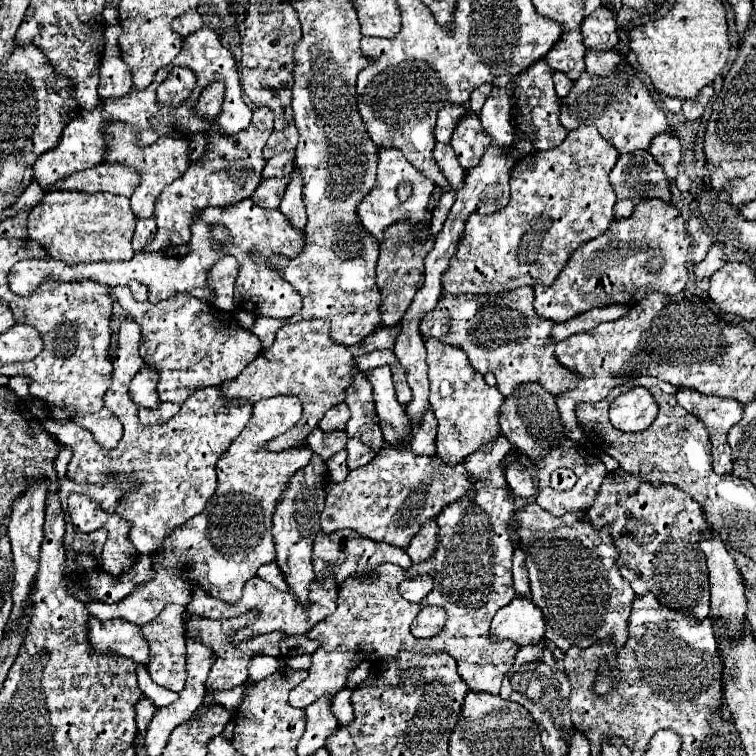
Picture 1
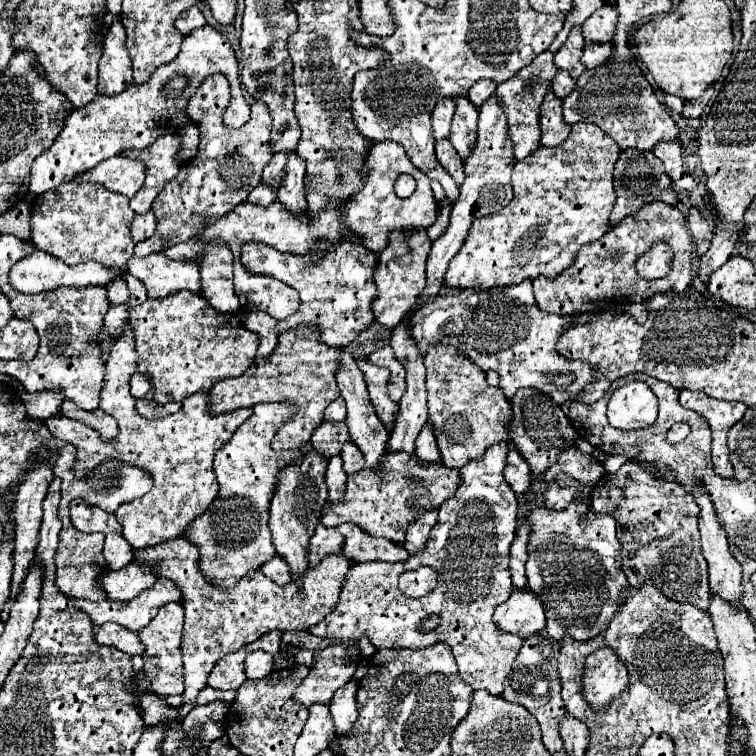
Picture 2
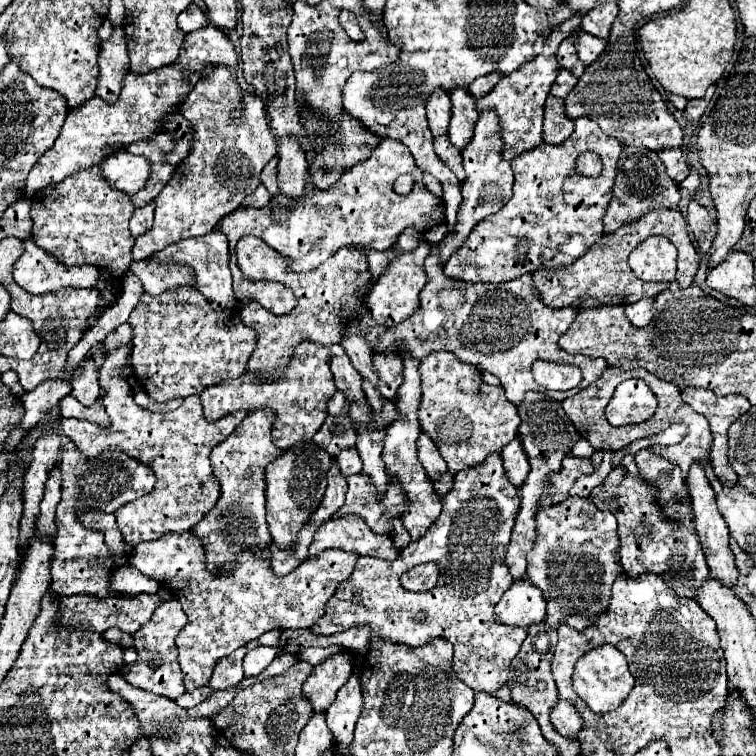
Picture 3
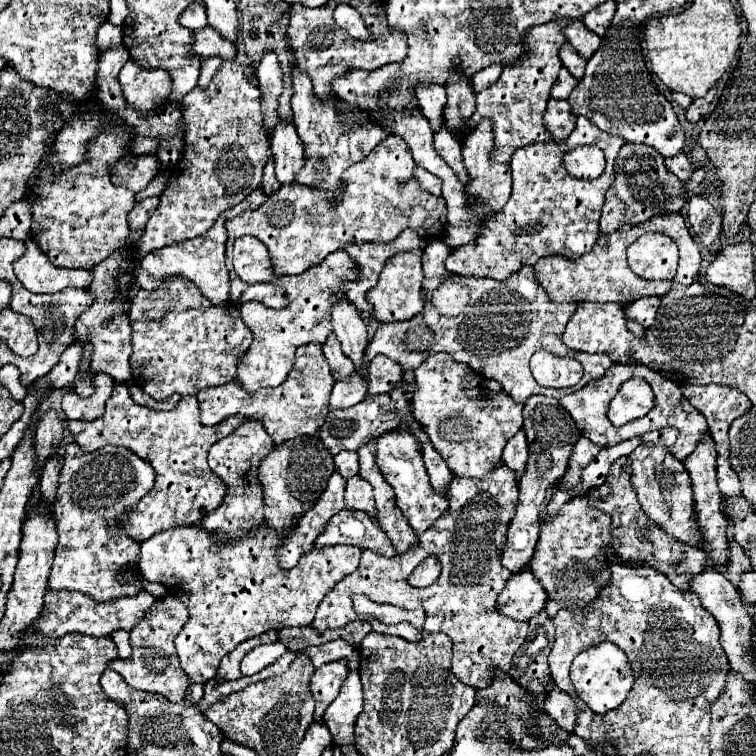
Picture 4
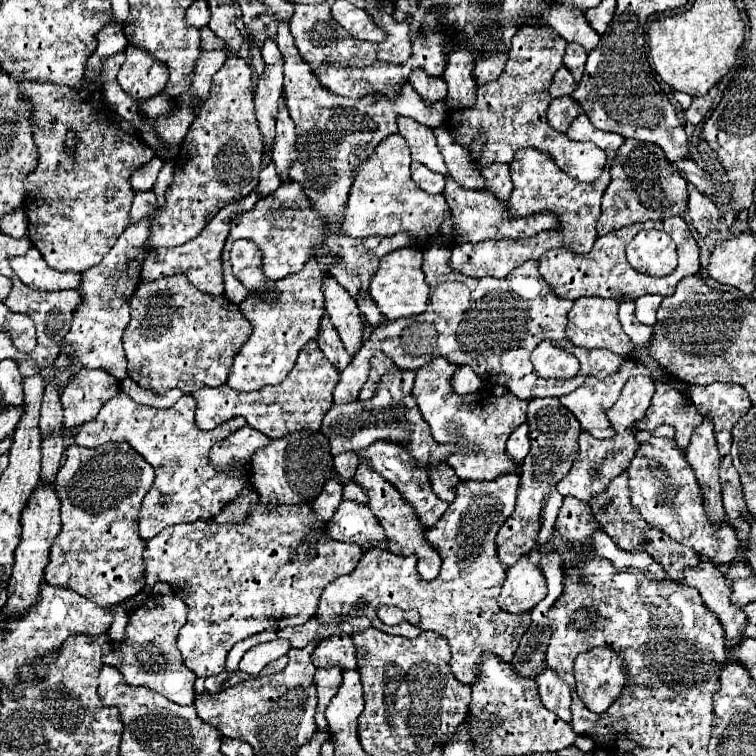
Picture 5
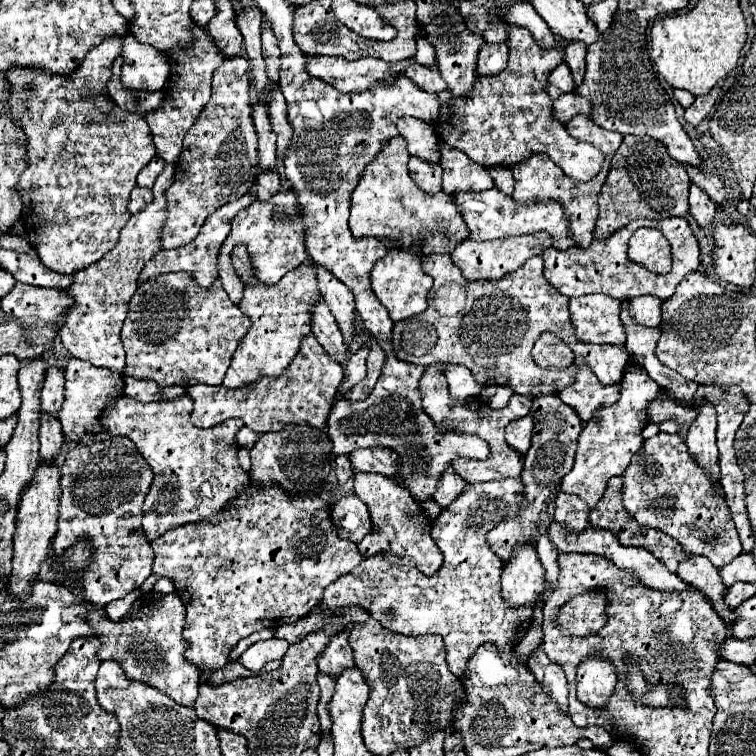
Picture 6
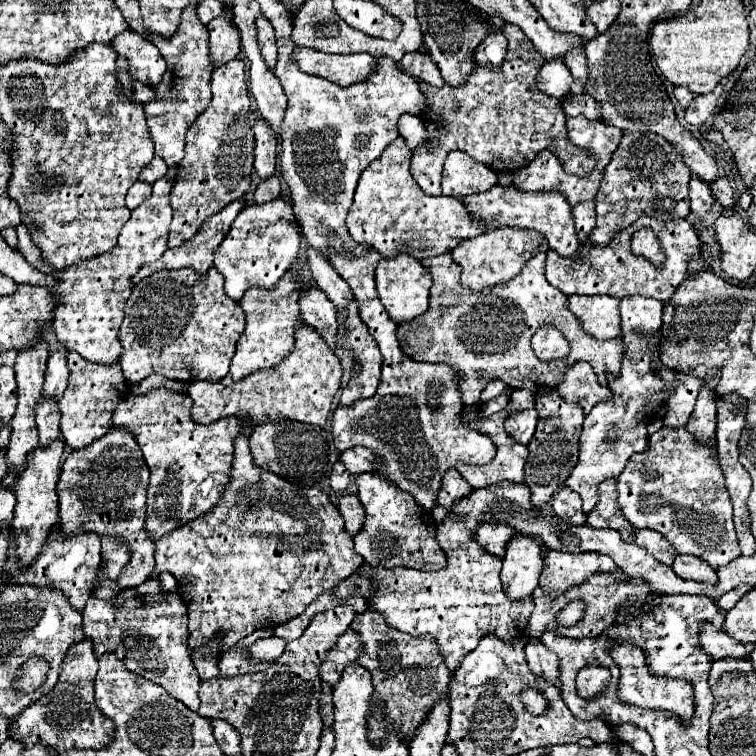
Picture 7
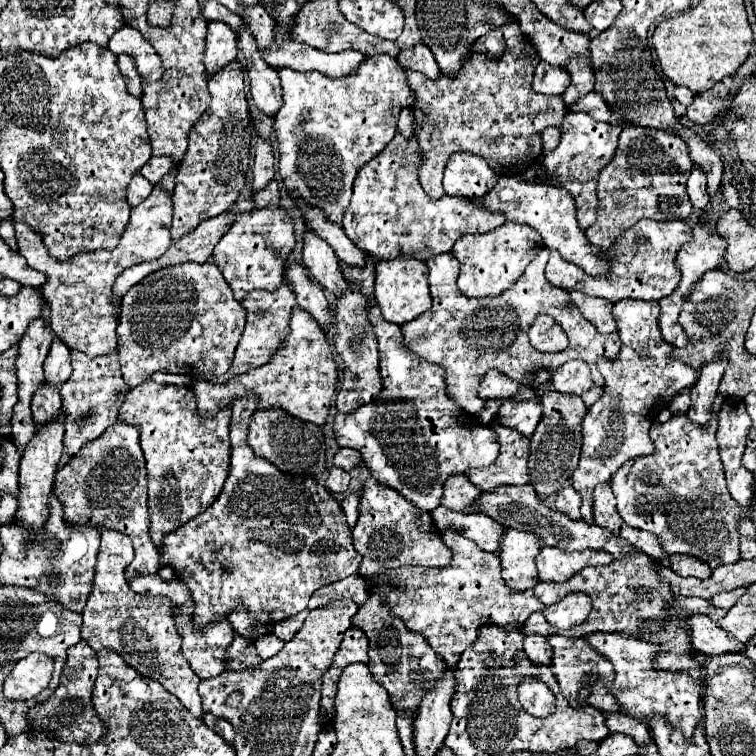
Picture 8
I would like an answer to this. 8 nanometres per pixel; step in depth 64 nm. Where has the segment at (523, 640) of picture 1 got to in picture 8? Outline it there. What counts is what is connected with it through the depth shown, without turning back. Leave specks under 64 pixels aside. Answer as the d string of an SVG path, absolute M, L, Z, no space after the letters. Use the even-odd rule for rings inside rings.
M504 528L500 540L500 562L502 562L502 578L512 590L528 590L538 582L536 576L536 556L540 552L540 540L522 530Z

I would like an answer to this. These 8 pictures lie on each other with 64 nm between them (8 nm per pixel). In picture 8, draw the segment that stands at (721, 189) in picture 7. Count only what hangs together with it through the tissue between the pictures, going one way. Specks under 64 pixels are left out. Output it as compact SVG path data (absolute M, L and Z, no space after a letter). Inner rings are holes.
M724 182L724 192L722 192L722 196L724 196L724 200L728 202L728 206L734 206L734 208L742 210L742 206L740 206L740 202L738 202L738 190L736 190L734 184Z

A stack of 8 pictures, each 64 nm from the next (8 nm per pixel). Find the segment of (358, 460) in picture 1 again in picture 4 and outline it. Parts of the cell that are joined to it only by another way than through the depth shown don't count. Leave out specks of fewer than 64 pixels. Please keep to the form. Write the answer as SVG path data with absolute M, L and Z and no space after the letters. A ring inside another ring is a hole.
M340 452L334 456L334 464L336 464L336 470L348 480L352 476L358 474L358 454L356 452Z

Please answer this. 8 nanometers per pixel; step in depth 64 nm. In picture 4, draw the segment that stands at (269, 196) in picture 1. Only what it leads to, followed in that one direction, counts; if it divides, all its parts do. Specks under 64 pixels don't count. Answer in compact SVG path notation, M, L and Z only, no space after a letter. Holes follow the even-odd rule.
M256 188L244 202L240 202L238 206L232 206L228 208L226 212L222 212L218 216L218 220L214 222L214 226L204 232L204 236L198 236L198 238L192 238L192 240L186 240L186 242L180 242L180 244L172 244L172 246L166 246L166 248L160 248L156 252L150 252L142 258L142 268L146 272L152 274L152 278L168 278L168 276L184 276L188 280L192 280L200 292L212 302L212 304L220 304L220 302L228 302L228 270L226 270L226 264L224 264L224 244L226 244L226 230L224 230L224 224L226 220L238 216L240 212L248 210L248 208L258 208L262 202L266 200L264 192L260 188Z

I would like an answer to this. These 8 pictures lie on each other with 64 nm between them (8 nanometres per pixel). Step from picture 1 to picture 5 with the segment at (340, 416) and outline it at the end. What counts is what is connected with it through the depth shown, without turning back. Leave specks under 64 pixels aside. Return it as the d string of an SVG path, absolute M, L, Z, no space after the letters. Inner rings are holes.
M426 248L422 270L430 284L430 304L420 316L410 316L404 320L386 322L384 328L376 328L372 336L362 344L360 352L352 358L346 370L342 370L340 382L334 388L334 402L346 404L358 398L362 384L368 380L368 360L376 350L382 350L392 358L398 368L418 370L432 358L442 356L448 362L460 366L470 366L484 386L506 386L514 396L522 400L542 398L542 396L562 396L576 390L584 376L594 374L598 380L612 376L624 362L624 356L606 348L578 348L566 338L568 312L572 308L570 300L556 298L552 288L544 282L538 272L538 260L528 260L520 268L514 268L506 278L468 278L448 266L448 248ZM544 340L560 340L568 352L576 354L580 362L580 372L576 382L566 380L544 380L536 374L530 362L530 352Z

